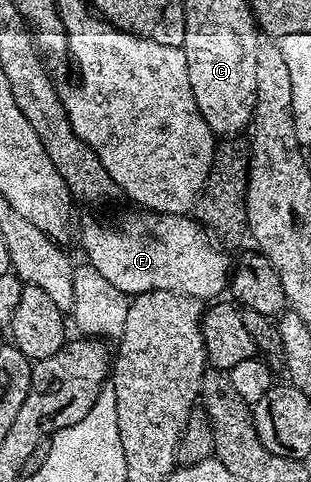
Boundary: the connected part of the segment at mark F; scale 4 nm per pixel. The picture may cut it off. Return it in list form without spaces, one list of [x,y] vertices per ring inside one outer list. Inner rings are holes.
[[[136,213],[122,224],[121,230],[112,230],[111,227],[100,226],[97,222],[89,222],[81,230],[81,246],[89,257],[86,258],[88,265],[94,266],[99,276],[103,276],[103,280],[115,284],[115,288],[119,288],[119,292],[127,296],[136,296],[152,290],[166,290],[192,298],[213,300],[220,295],[217,294],[220,290],[226,289],[231,277],[231,258],[229,262],[223,251],[213,247],[214,239],[196,218],[184,214]]]

